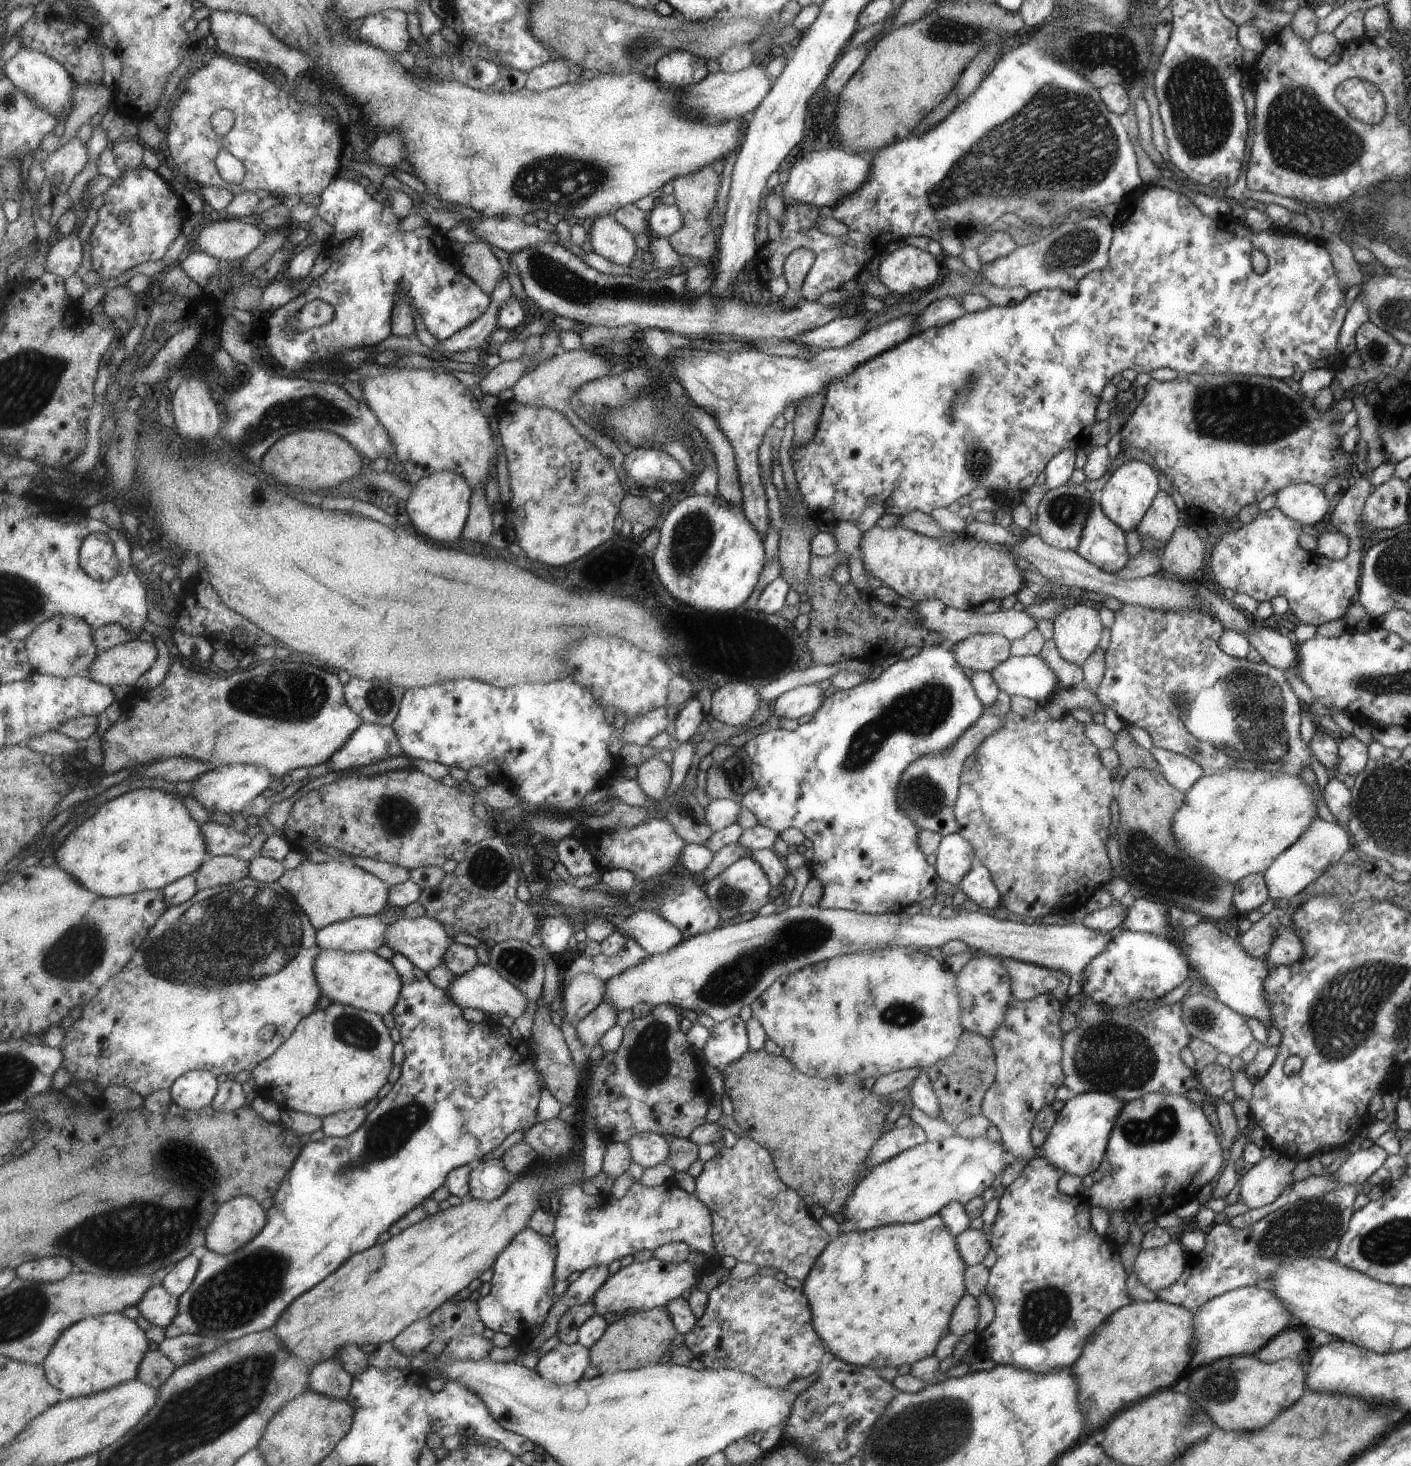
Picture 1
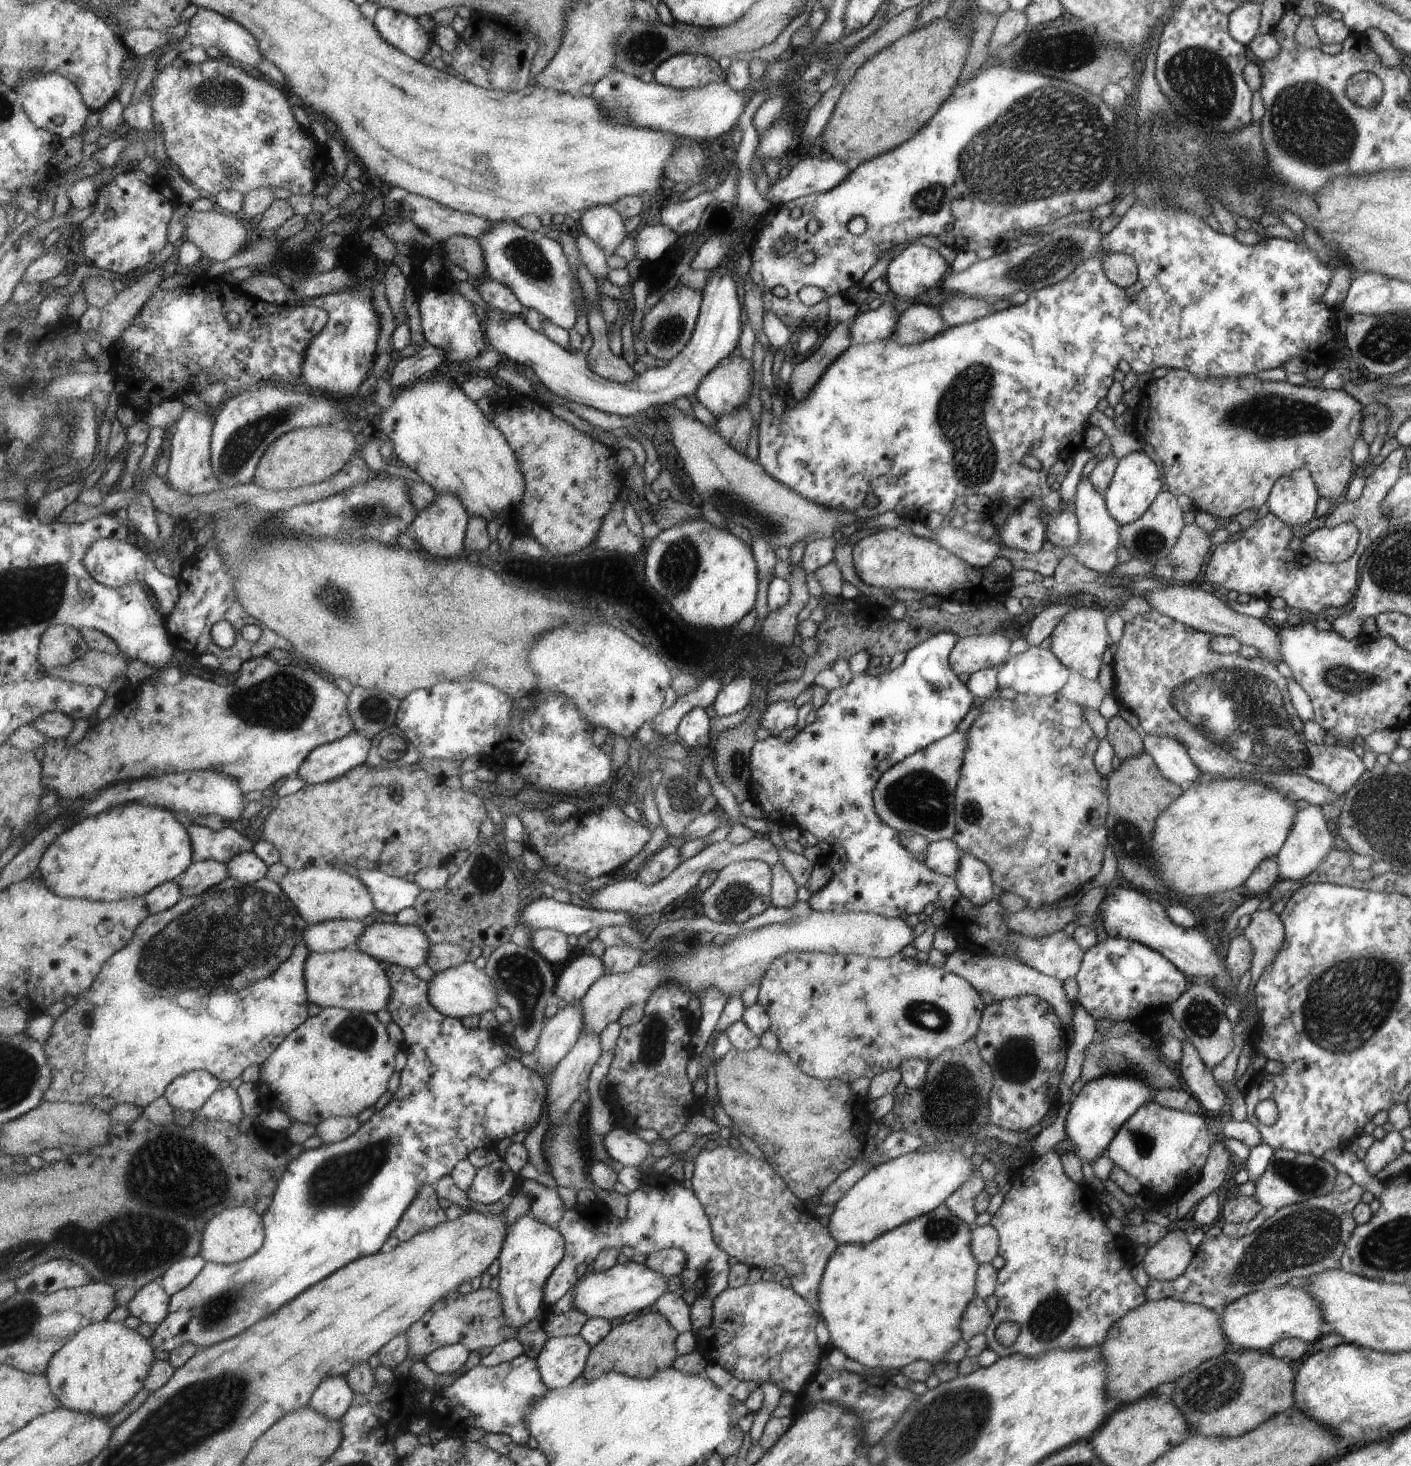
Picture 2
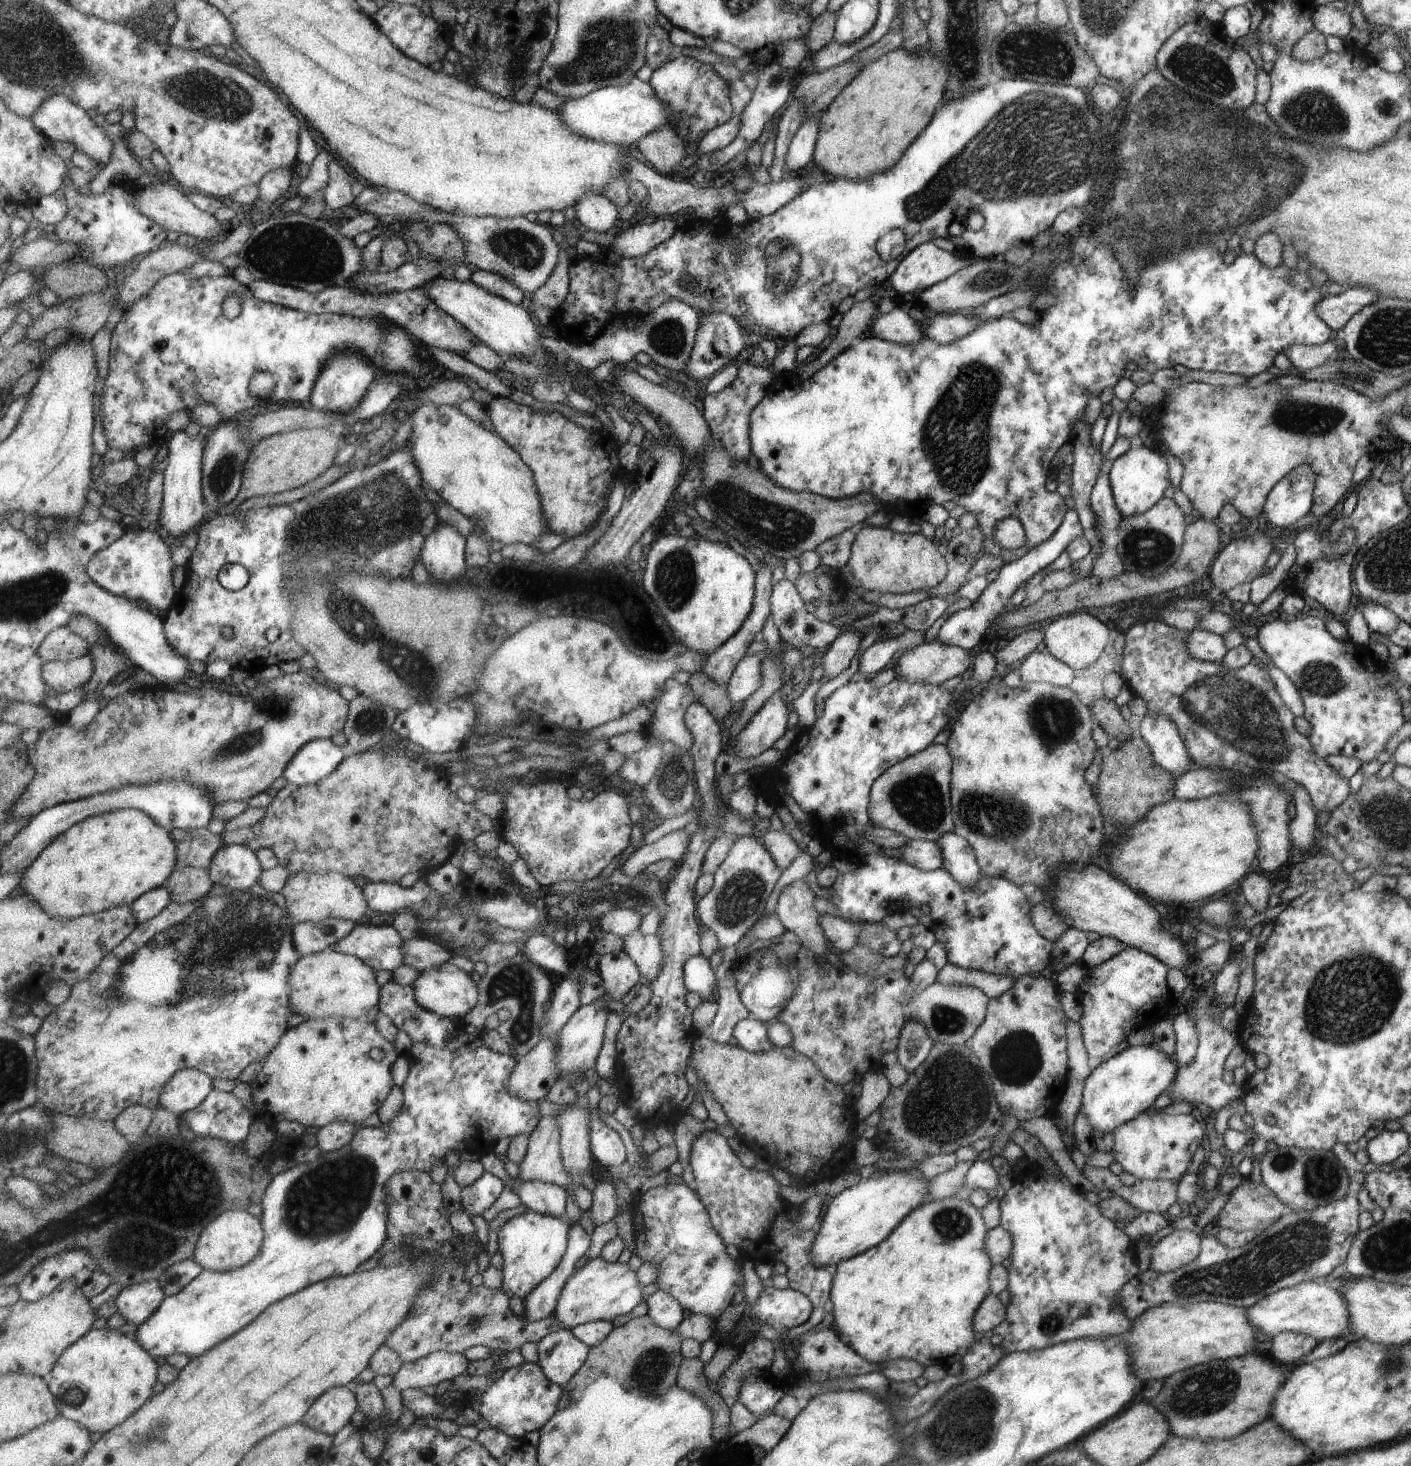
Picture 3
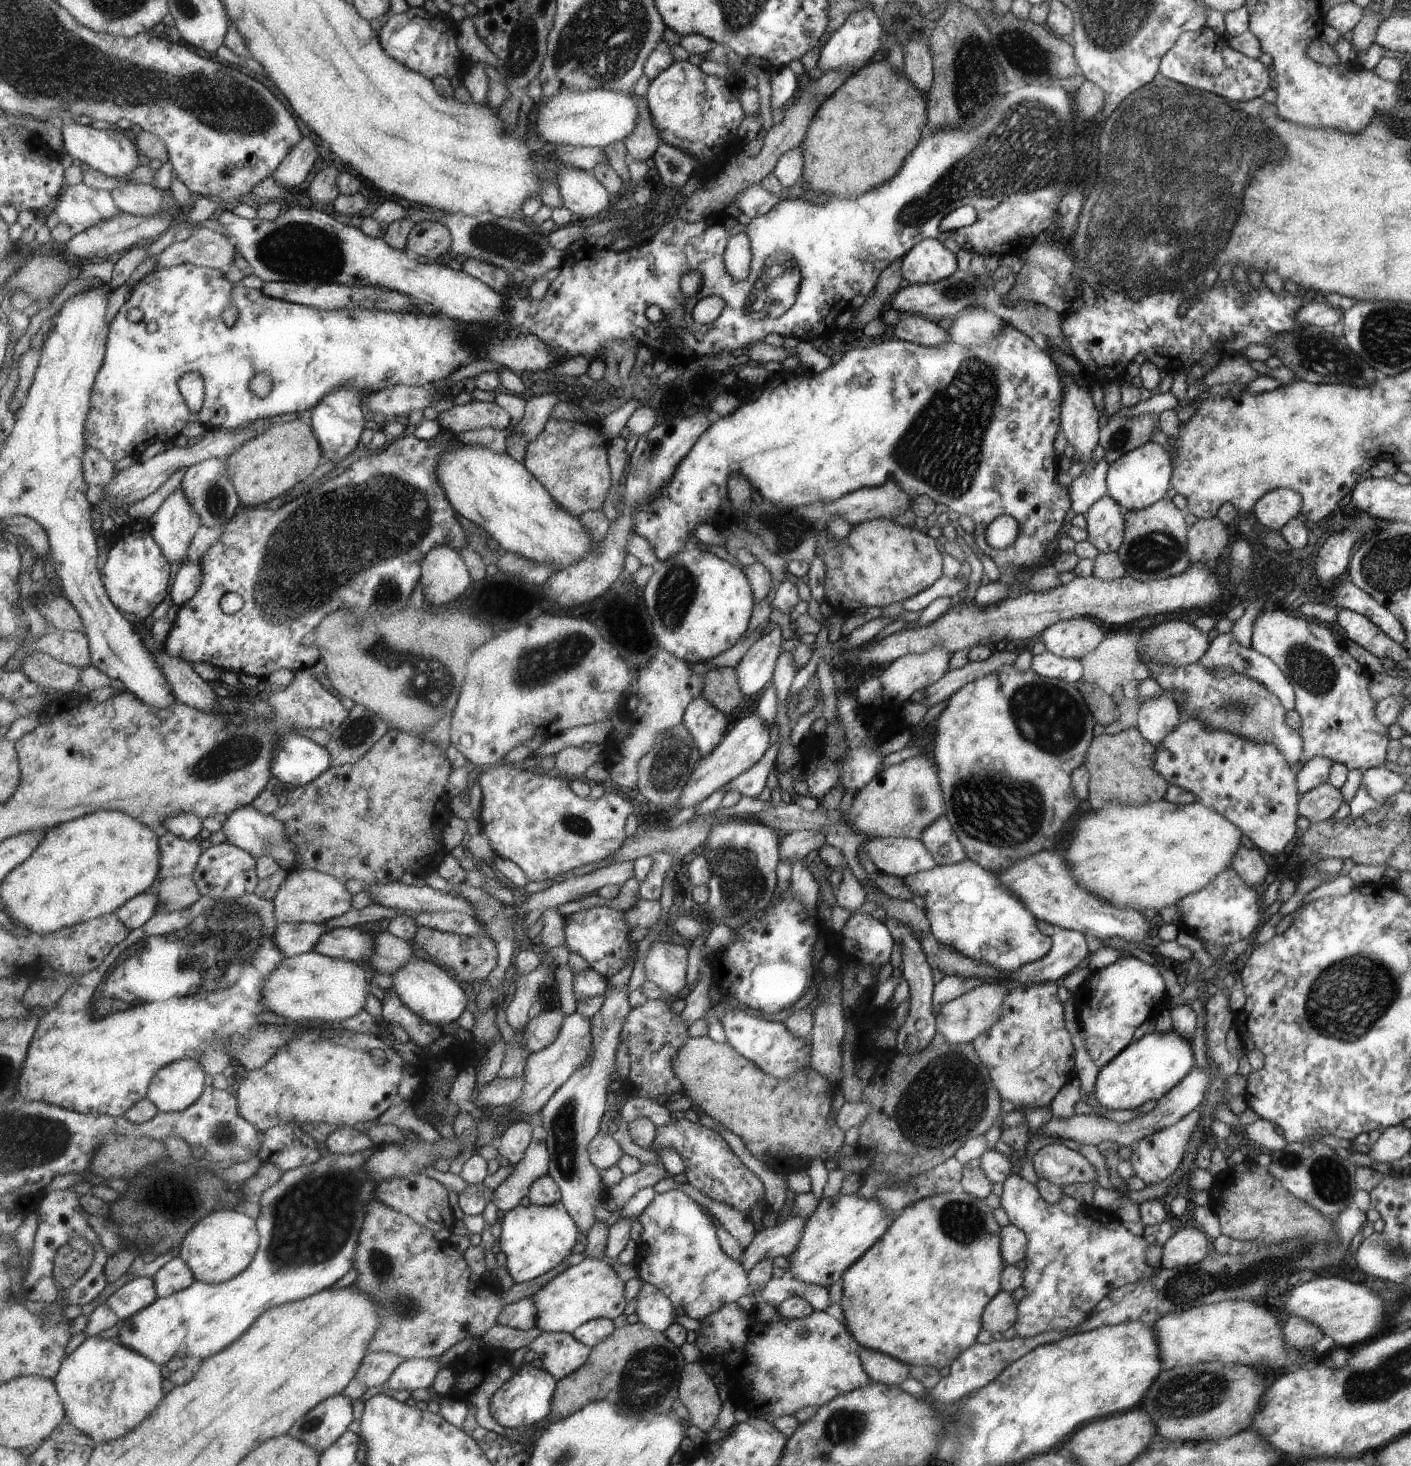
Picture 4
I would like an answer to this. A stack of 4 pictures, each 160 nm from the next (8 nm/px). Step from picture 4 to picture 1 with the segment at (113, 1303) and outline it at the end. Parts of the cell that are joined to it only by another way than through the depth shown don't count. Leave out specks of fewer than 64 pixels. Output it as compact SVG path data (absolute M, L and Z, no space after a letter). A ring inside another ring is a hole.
M155 1285L139 1300L140 1315L153 1325L166 1329L179 1314L180 1298L170 1294L162 1285Z

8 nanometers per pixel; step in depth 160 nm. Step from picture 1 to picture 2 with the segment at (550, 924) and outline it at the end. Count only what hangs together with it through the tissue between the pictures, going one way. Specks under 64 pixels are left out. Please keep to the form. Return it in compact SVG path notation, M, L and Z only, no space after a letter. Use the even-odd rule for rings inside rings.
M537 929L532 935L532 947L538 950L551 964L563 964L569 960L571 944L567 935L555 929Z

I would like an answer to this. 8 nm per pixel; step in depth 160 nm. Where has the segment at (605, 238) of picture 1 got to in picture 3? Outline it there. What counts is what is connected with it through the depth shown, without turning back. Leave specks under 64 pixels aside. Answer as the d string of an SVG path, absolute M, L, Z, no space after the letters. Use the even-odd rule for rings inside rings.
M587 191L574 204L576 224L584 230L615 232L620 228L619 207L606 195Z

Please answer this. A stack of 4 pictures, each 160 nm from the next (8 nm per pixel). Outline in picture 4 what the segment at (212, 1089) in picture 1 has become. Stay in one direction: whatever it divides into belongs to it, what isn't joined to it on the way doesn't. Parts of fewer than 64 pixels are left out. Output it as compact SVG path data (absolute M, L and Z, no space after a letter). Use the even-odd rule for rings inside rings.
M183 1058L160 1068L148 1088L148 1097L160 1112L186 1111L204 1093L207 1071L194 1058Z

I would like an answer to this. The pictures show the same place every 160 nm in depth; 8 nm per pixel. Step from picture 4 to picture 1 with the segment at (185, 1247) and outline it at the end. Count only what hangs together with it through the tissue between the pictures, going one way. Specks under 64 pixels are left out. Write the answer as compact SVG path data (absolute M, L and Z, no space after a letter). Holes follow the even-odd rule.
M242 1195L218 1209L206 1229L206 1247L218 1254L231 1254L256 1238L267 1226L269 1212L253 1196Z

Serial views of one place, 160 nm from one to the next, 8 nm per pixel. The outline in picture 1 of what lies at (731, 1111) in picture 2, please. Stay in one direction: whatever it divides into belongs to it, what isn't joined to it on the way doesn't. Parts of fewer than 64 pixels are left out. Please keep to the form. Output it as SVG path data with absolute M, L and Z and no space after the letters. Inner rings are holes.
M763 1049L748 1050L745 1055L739 1056L739 1060L721 1068L720 1072L723 1092L727 1096L727 1110L750 1140L767 1148L770 1156L775 1156L774 1168L779 1168L778 1177L782 1184L797 1193L808 1208L817 1204L827 1216L842 1213L851 1192L869 1174L869 1169L863 1169L865 1160L880 1138L886 1115L892 1107L887 1095L875 1094L871 1088L866 1089L862 1084L863 1078L859 1076L840 1075L817 1080L799 1074L786 1057L772 1055Z

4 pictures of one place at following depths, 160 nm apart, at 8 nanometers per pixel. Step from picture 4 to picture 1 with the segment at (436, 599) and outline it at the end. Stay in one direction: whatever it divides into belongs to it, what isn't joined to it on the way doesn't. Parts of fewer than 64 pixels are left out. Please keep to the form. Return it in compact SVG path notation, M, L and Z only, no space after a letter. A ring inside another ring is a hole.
M441 470L431 476L421 478L413 486L413 494L407 502L409 516L416 531L439 542L455 542L462 537L463 530L470 516L470 501L473 495L471 484L459 472Z

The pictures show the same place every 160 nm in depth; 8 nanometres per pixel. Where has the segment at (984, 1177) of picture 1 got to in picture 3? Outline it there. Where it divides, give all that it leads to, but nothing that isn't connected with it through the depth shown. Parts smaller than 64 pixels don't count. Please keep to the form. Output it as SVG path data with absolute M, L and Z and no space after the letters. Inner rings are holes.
M902 1170L881 1172L843 1189L826 1203L825 1214L815 1226L810 1261L817 1267L830 1266L832 1269L843 1259L850 1259L881 1243L915 1207L925 1203L927 1183L923 1174L920 1177Z

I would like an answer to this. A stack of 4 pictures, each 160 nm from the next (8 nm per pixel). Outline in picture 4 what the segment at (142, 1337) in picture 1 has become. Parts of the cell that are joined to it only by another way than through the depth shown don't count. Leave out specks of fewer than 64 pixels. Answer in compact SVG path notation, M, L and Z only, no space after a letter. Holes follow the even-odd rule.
M97 1335L85 1339L64 1358L61 1370L54 1381L66 1404L67 1421L90 1436L95 1443L101 1444L129 1435L163 1402L166 1398L163 1388L166 1377L163 1366L125 1346L118 1338L103 1339Z

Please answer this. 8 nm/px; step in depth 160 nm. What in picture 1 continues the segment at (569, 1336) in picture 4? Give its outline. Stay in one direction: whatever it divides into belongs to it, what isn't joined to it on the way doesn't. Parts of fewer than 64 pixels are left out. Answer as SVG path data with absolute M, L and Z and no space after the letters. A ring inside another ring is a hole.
M579 1343L560 1345L540 1358L535 1370L546 1380L567 1386L580 1382L591 1365L590 1350Z

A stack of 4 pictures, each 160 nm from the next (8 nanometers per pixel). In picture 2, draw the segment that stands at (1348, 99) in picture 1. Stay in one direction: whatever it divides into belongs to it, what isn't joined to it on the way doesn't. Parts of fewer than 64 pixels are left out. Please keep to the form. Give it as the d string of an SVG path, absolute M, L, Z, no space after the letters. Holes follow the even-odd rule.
M1361 71L1347 79L1344 88L1346 97L1357 106L1371 108L1382 98L1382 80L1374 74Z

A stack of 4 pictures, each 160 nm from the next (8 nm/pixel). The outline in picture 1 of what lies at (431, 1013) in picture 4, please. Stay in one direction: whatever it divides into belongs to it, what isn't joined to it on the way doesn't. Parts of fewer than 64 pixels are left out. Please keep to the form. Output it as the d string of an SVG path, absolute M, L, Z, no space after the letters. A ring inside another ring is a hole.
M489 964L478 965L467 974L461 974L461 976L455 978L451 982L451 988L449 988L448 992L451 994L451 998L462 1008L478 1008L489 1015L497 1014L500 1017L518 1018L523 1014L523 1010L529 1006L527 998L519 992L519 988L516 988L511 982L503 978Z

